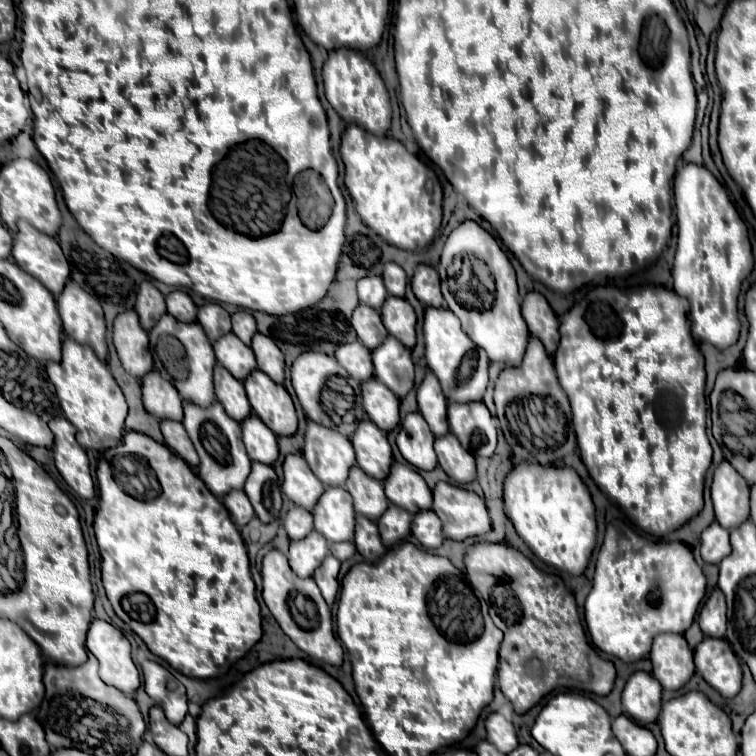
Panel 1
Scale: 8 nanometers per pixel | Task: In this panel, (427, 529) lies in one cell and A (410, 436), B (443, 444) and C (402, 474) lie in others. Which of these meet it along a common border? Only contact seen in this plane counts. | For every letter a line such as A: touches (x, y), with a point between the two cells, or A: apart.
A: apart
B: apart
C: touches (422, 509)

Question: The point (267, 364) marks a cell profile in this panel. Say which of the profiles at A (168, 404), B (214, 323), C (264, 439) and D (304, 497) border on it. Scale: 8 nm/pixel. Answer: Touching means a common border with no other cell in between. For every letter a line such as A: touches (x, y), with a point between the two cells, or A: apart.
A: apart
B: apart
C: apart
D: apart

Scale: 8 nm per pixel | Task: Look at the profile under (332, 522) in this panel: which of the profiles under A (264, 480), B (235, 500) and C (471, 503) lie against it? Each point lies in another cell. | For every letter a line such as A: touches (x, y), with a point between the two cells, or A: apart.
A: apart
B: apart
C: apart

